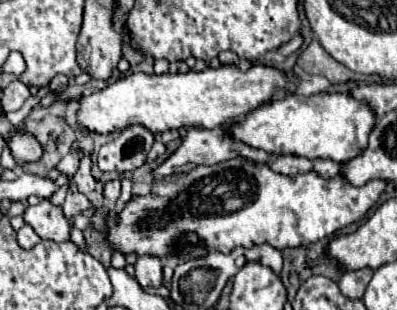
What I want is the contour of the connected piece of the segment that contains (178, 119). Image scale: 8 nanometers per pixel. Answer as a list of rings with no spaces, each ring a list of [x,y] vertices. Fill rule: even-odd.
[[[221,66],[221,68],[207,68],[203,72],[187,72],[187,74],[129,74],[125,78],[119,78],[117,82],[105,86],[101,92],[95,92],[91,96],[83,96],[79,100],[79,110],[77,110],[77,124],[87,128],[89,132],[97,134],[109,134],[109,132],[119,132],[127,126],[141,124],[149,128],[155,134],[161,134],[171,128],[181,128],[181,126],[197,126],[197,128],[215,128],[219,124],[225,124],[229,120],[239,120],[247,112],[259,108],[263,102],[269,100],[271,92],[275,88],[283,88],[287,92],[295,92],[295,84],[287,80],[287,76],[275,68],[269,66],[251,66],[247,72],[241,72],[239,66]]]

